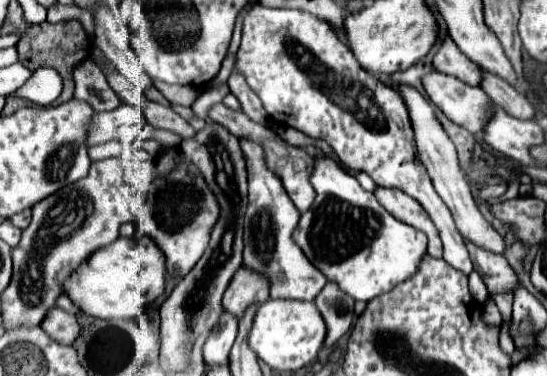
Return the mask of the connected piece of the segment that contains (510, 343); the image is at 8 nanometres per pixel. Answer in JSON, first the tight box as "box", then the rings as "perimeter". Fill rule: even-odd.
{"box":[499,319,515,355],"perimeter":[[[511,319],[504,321],[502,323],[499,338],[499,344],[501,349],[503,349],[503,351],[505,351],[505,353],[507,353],[508,355],[511,355],[515,350],[514,341],[509,333],[510,325]]]}

